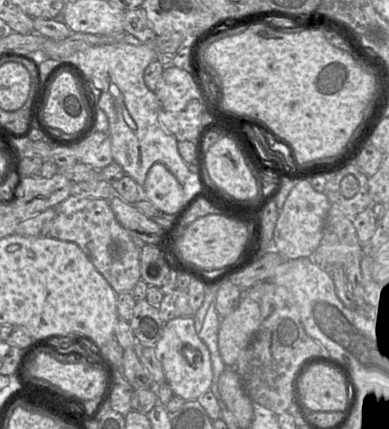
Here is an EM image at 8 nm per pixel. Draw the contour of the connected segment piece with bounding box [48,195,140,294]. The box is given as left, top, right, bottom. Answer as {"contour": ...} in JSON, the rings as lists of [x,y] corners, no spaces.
{"contour":[[[70,195],[54,208],[56,210],[56,216],[48,236],[77,244],[117,294],[131,292],[140,280],[140,247],[137,246],[132,236],[118,222],[109,205],[109,201],[107,199]]]}

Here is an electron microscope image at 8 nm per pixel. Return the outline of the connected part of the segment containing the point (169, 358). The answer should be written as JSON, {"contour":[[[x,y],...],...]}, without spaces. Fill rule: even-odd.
{"contour":[[[192,316],[177,317],[165,323],[162,336],[153,348],[161,363],[165,382],[175,396],[186,401],[197,400],[210,391],[213,380],[210,353],[196,333]]]}

